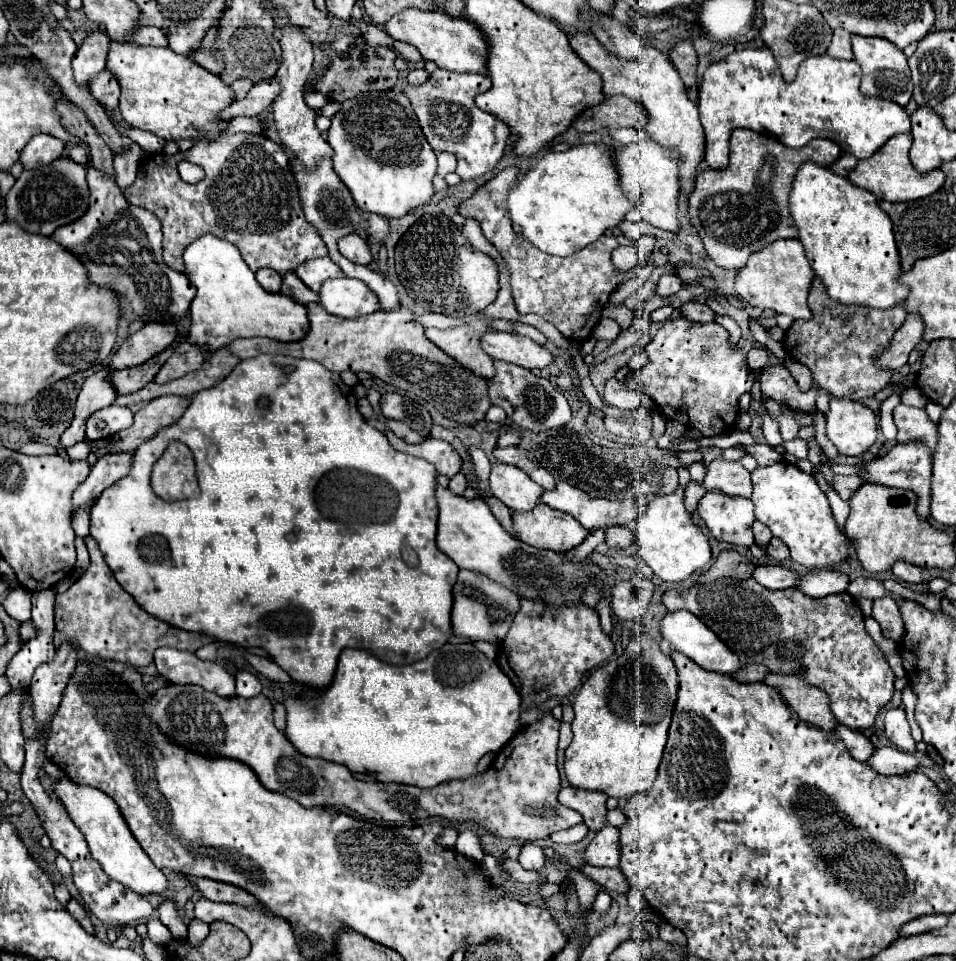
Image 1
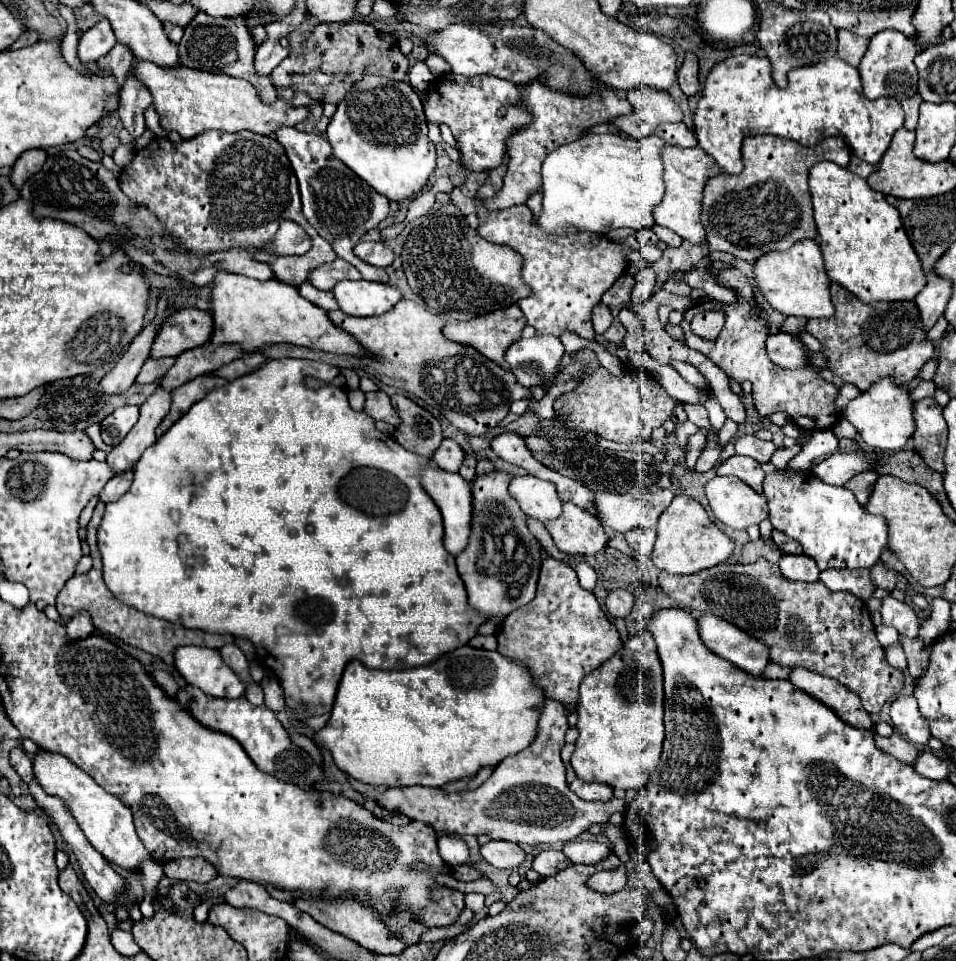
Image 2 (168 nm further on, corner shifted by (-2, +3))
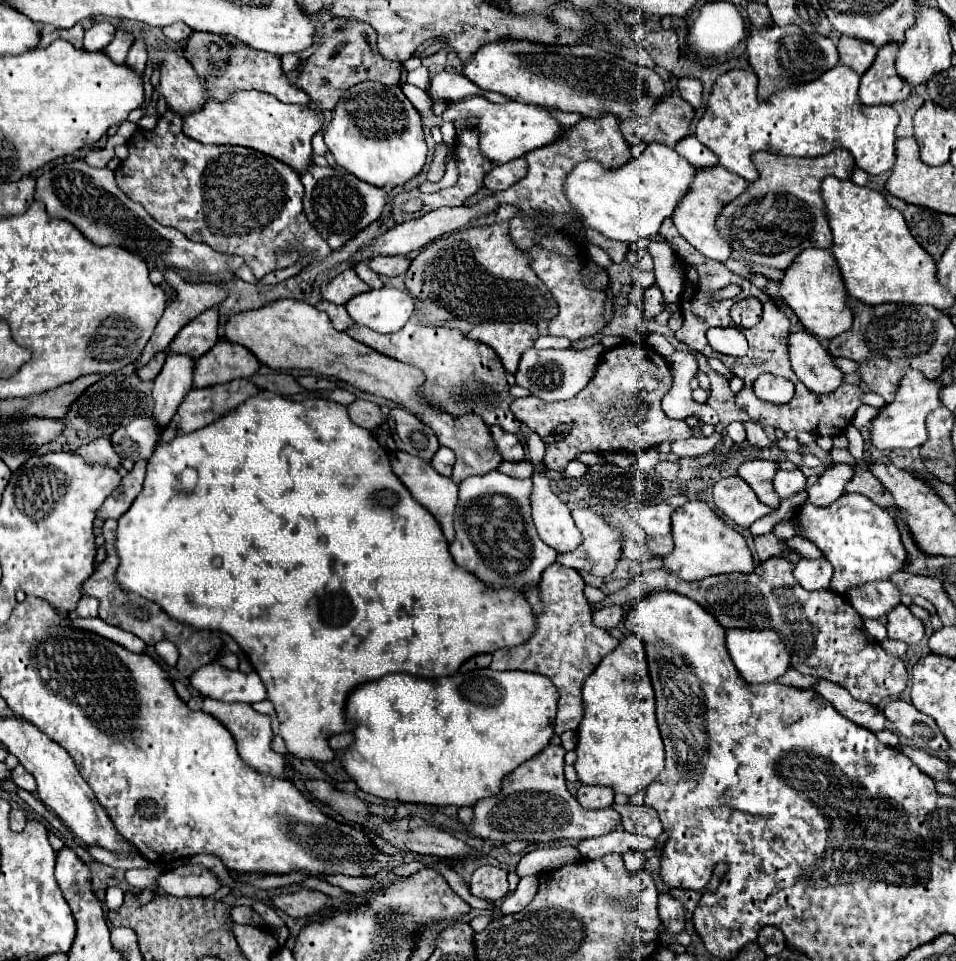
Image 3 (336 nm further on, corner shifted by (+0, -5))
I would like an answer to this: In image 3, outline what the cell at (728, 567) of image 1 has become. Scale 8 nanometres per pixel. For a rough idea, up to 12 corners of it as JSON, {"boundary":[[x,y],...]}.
{"boundary":[[772,533],[756,537],[754,547],[760,561],[774,555],[796,563],[794,551]]}

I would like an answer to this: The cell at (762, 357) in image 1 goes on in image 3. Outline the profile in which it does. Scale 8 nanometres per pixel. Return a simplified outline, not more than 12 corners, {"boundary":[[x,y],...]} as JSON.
{"boundary":[[808,331],[788,337],[790,365],[812,393],[832,393],[844,373]]}

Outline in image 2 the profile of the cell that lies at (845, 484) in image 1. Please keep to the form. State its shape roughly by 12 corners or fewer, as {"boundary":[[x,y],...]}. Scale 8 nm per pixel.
{"boundary":[[858,473],[846,483],[862,505],[868,503],[878,473]]}

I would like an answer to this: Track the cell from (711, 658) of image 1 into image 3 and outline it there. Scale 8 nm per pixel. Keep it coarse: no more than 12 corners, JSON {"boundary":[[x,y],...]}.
{"boundary":[[726,629],[748,683],[780,677],[790,657],[774,631]]}

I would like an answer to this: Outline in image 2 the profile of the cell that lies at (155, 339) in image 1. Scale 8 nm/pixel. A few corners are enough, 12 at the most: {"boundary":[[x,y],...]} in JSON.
{"boundary":[[180,309],[166,319],[152,359],[210,341],[210,311]]}

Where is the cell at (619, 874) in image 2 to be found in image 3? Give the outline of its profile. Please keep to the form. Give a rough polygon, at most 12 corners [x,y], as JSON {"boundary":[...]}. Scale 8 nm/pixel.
{"boundary":[[624,853],[624,865],[630,873],[640,871],[644,853]]}

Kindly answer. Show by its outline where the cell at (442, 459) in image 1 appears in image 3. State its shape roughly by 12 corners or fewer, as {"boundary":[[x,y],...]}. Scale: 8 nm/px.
{"boundary":[[440,447],[432,457],[432,467],[450,477],[456,463],[454,451]]}

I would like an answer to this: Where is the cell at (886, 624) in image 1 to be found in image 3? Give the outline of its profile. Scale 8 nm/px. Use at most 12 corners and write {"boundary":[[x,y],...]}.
{"boundary":[[908,607],[888,613],[888,637],[908,645],[924,637],[924,625]]}

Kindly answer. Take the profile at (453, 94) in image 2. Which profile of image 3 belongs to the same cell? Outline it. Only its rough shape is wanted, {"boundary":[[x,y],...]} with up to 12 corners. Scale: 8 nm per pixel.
{"boundary":[[484,95],[448,103],[442,119],[476,129],[480,151],[508,163],[556,141],[542,107]]}

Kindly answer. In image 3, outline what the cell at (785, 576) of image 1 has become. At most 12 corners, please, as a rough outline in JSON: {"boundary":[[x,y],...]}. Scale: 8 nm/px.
{"boundary":[[800,559],[792,569],[806,591],[828,589],[832,565]]}

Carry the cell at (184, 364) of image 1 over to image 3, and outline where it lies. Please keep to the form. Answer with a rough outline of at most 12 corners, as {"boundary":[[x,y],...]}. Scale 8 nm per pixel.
{"boundary":[[220,341],[194,361],[194,387],[244,379],[258,359]]}

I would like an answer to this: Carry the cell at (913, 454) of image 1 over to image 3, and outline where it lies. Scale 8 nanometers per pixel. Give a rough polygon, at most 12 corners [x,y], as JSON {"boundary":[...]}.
{"boundary":[[832,465],[808,485],[814,505],[830,505],[844,493],[854,469]]}

